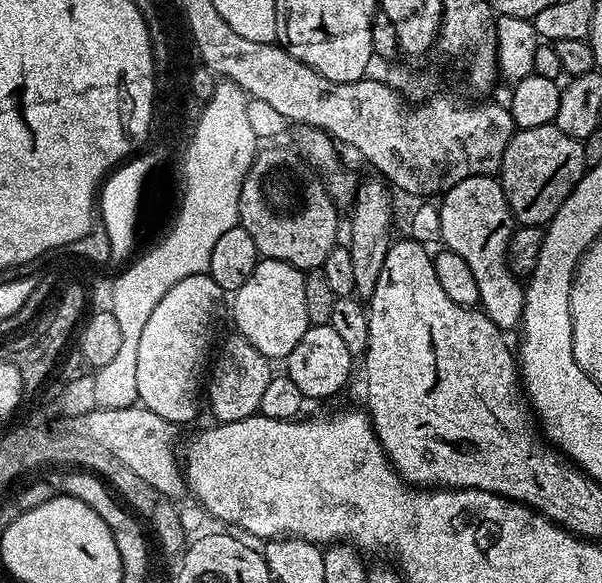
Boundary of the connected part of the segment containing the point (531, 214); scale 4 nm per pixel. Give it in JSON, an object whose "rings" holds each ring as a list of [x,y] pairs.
{"rings":[[[555,123],[538,125],[534,129],[519,128],[506,145],[498,172],[513,220],[521,227],[544,227],[554,213],[558,213],[562,201],[570,197],[585,170],[583,142],[566,137]]]}

